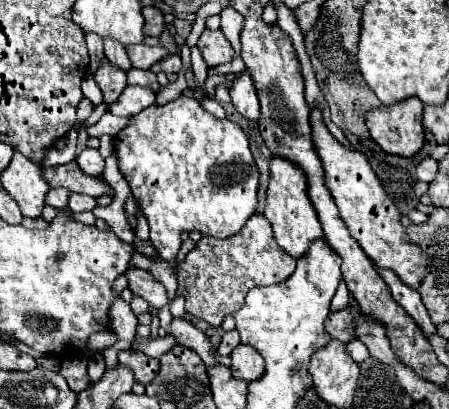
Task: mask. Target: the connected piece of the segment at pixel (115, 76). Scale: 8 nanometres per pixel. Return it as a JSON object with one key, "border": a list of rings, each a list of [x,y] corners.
{"border":[[[108,60],[102,62],[100,70],[94,74],[94,80],[96,80],[96,84],[100,86],[100,90],[102,90],[102,94],[104,94],[104,104],[106,104],[108,108],[118,100],[118,96],[120,96],[122,90],[124,90],[124,86],[128,84],[128,82],[126,82],[126,72],[118,70],[118,68],[112,66]]]}

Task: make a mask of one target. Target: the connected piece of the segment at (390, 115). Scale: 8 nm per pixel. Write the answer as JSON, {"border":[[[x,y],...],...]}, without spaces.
{"border":[[[406,98],[390,106],[368,110],[366,126],[384,152],[412,156],[424,144],[422,108],[418,98]]]}

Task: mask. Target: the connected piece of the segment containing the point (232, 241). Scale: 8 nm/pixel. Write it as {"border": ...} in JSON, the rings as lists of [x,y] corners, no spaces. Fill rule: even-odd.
{"border":[[[254,214],[250,218],[250,222],[246,222],[246,226],[238,234],[234,234],[234,236],[230,236],[226,240],[202,236],[200,242],[196,242],[196,246],[186,254],[184,262],[178,266],[178,274],[176,274],[178,276],[178,292],[186,298],[186,312],[188,314],[206,320],[212,326],[220,326],[226,316],[230,316],[230,314],[234,316],[242,308],[246,292],[252,286],[278,284],[278,282],[286,280],[294,272],[294,268],[296,268],[296,260],[292,256],[288,256],[276,244],[276,240],[272,236],[270,222],[262,214]]]}

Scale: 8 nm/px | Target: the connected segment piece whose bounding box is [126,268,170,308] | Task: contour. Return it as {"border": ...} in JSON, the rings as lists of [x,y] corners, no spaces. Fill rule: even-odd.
{"border":[[[130,268],[130,270],[126,270],[126,276],[128,276],[130,290],[134,294],[142,296],[152,308],[162,308],[162,306],[170,304],[166,288],[148,270]]]}

